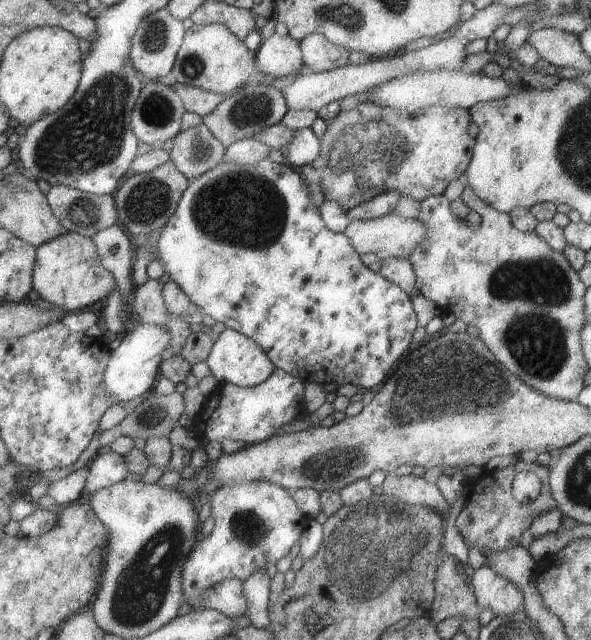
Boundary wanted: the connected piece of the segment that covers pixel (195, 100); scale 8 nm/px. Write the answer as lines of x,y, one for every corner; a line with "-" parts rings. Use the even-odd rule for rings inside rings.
173,82
173,86
178,90
178,93
184,100
187,110
196,112
201,117
211,114
211,112
213,112
221,103
224,103
229,96
233,96
233,94
237,92
217,94
196,86
179,84
177,82

